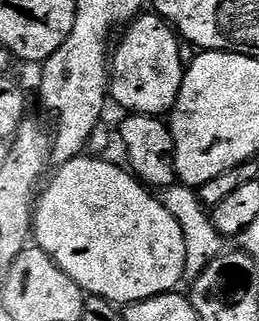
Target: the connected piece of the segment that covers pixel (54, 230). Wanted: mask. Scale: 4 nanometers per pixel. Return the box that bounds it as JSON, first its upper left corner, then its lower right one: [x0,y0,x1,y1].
[34,156,186,304]

